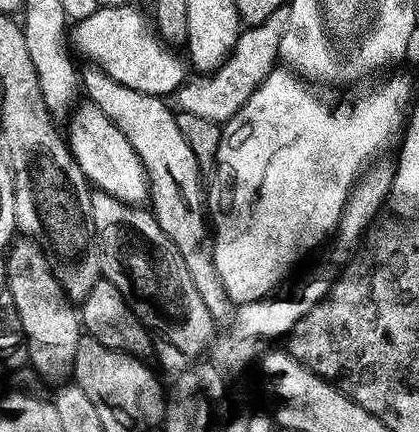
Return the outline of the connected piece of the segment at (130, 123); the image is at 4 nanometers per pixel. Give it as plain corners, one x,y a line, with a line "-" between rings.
97,65
87,66
87,71
83,70
80,75
80,87
84,92
85,98
94,103
101,109
105,115
113,121
128,137
132,149
140,157
140,161
146,170
146,177
150,181
149,202
154,202
152,212
156,221
159,222
161,229
170,238
173,248
183,255
190,267
194,277
201,277
205,271
209,272
212,267
212,255
208,247
208,211
206,215
206,203
202,200
202,179
200,168
196,161
196,153
192,153
188,141
184,141
184,133
180,133
180,125
176,125
176,114
172,110
165,98
149,95
148,93
137,92
136,89
130,89
122,85
120,81
114,81
105,71
102,71

